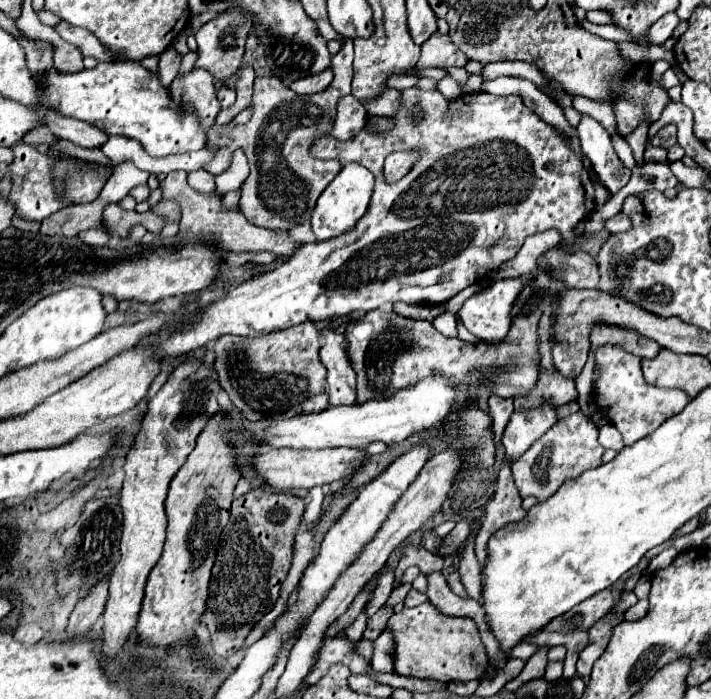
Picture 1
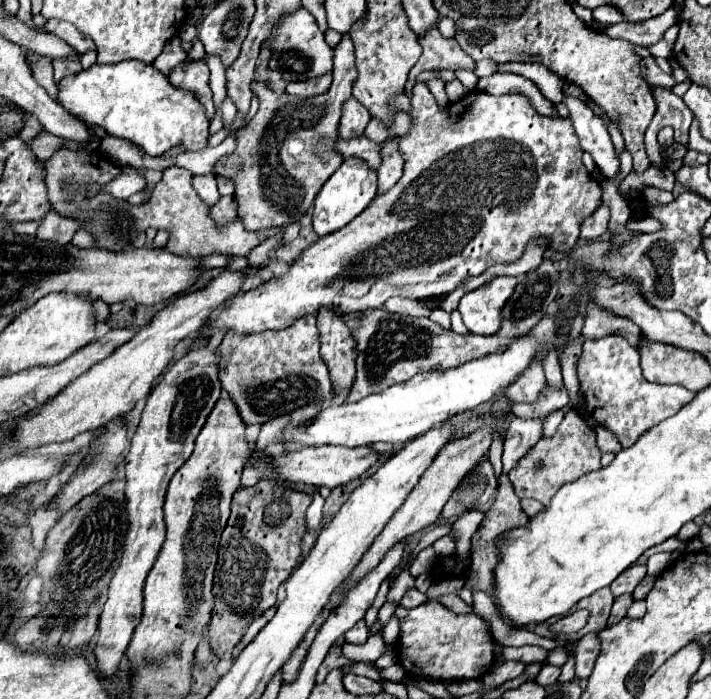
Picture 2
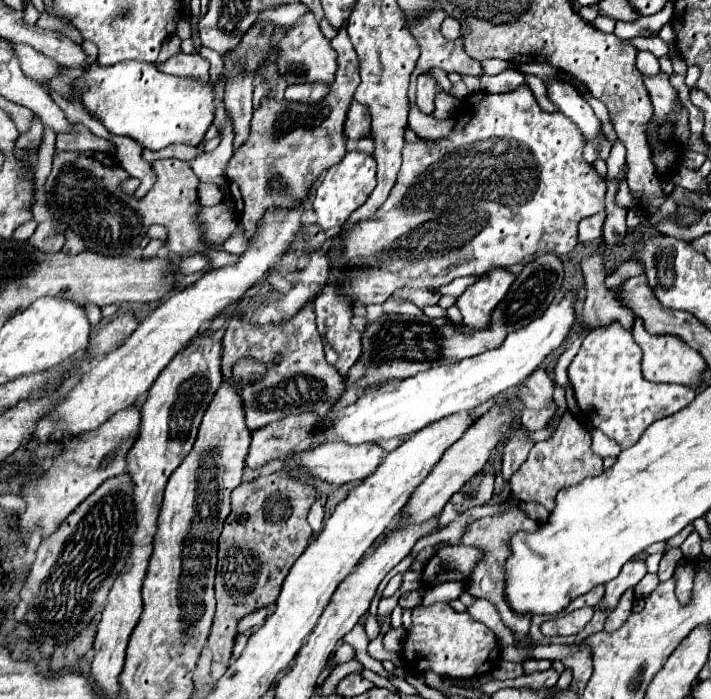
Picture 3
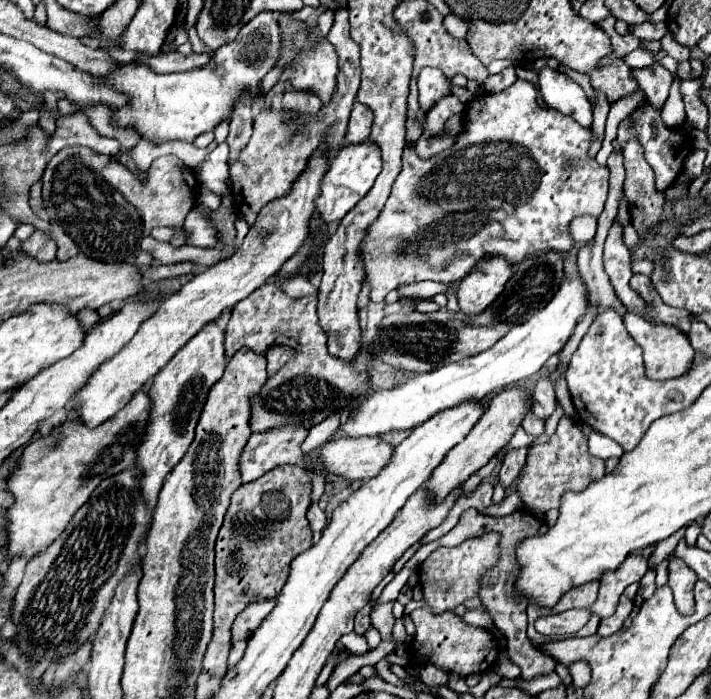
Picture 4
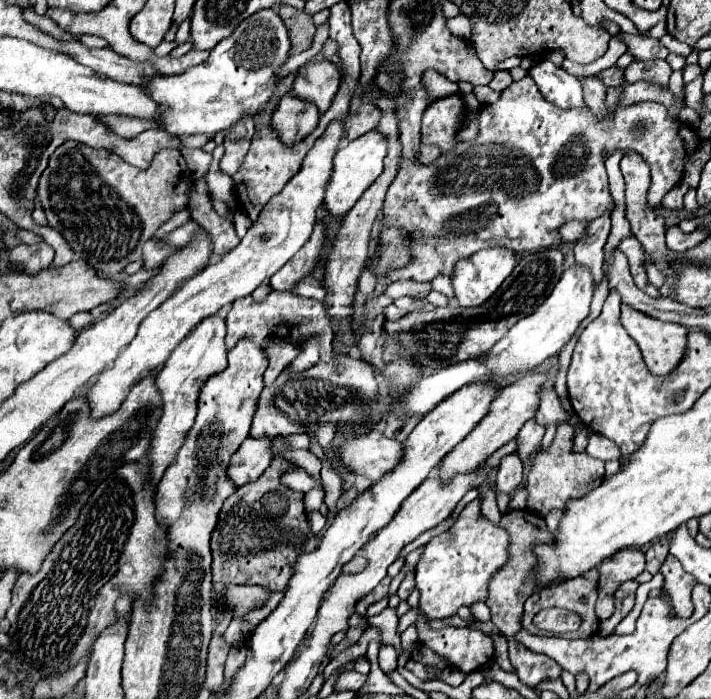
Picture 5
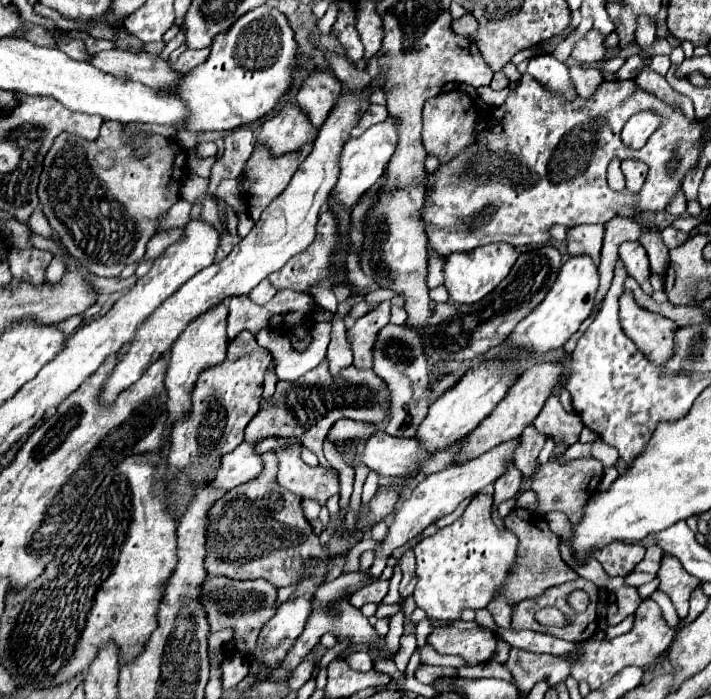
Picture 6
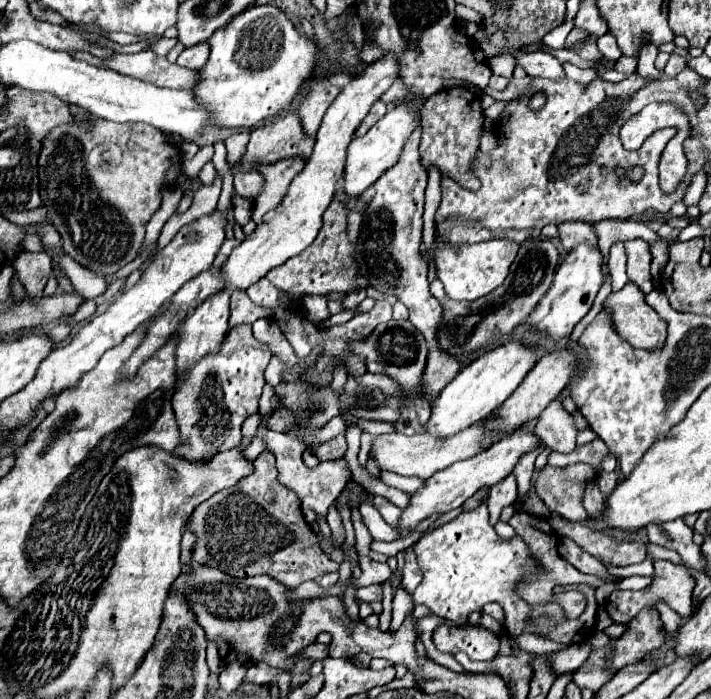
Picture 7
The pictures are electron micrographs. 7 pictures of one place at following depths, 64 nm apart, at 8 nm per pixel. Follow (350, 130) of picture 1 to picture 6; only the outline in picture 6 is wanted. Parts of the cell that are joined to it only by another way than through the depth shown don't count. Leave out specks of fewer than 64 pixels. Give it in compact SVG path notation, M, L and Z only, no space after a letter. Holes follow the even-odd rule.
M370 104L370 106L366 108L364 116L362 116L362 118L358 120L358 124L352 128L350 136L352 136L352 138L356 138L356 136L360 136L364 130L368 130L370 126L374 126L374 124L378 124L378 122L386 120L386 118L388 118L388 110L386 110L384 106L376 106L376 104Z

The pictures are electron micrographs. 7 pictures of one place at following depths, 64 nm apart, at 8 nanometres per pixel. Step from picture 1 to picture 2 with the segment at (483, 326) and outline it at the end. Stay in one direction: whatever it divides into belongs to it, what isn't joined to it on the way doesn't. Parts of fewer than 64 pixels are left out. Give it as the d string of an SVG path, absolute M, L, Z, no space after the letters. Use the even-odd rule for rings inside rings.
M500 276L468 292L458 306L466 328L472 334L494 336L502 328L502 308L510 300L516 284L518 278Z

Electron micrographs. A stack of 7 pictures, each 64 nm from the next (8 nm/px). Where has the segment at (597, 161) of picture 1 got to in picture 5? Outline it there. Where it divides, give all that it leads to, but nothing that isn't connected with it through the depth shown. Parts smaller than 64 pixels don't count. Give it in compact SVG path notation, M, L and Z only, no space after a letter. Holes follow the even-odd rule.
M550 60L536 62L530 68L530 76L536 82L538 90L542 96L556 104L558 108L582 108L584 98L582 98L582 84L578 78L570 76L564 68L554 66Z

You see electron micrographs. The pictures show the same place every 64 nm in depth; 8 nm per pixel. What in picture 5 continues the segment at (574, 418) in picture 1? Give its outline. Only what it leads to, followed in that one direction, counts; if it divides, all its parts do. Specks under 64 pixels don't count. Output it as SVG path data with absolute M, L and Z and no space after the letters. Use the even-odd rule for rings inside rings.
M560 424L556 430L556 436L548 450L538 448L532 456L532 464L526 478L526 490L528 510L546 516L550 510L558 508L564 510L564 504L572 496L584 496L584 492L590 492L604 480L604 462L592 458L586 452L574 452L574 428L570 424Z

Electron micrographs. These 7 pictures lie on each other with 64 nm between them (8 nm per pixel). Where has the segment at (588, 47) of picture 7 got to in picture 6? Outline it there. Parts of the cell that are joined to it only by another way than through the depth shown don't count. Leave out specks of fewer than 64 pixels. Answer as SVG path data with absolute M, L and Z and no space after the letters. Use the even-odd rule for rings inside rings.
M588 32L584 38L580 38L572 50L572 58L580 62L598 62L604 58L606 36L600 32Z

